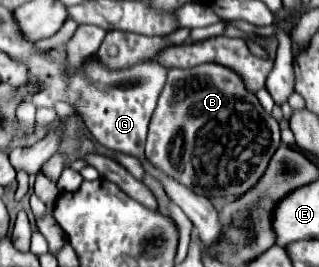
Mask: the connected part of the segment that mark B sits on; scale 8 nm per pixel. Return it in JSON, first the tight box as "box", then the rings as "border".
{"box":[146,64,278,198],"border":[[[200,64],[188,70],[168,70],[168,80],[152,114],[146,142],[146,158],[154,168],[160,168],[160,172],[166,176],[172,176],[176,182],[206,198],[212,198],[222,190],[224,198],[236,198],[248,192],[256,180],[260,180],[260,174],[264,174],[264,168],[268,168],[268,160],[278,146],[278,122],[268,112],[264,112],[258,98],[246,90],[242,78],[236,76],[236,72],[220,64]]]}

